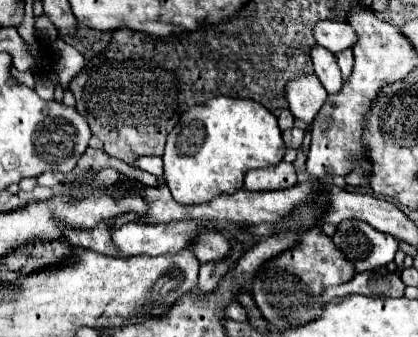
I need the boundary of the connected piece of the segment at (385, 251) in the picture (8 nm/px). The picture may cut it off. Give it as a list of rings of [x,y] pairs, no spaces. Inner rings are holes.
[[[360,220],[340,222],[334,234],[334,244],[356,266],[356,272],[390,264],[398,250],[396,238],[382,234]]]

